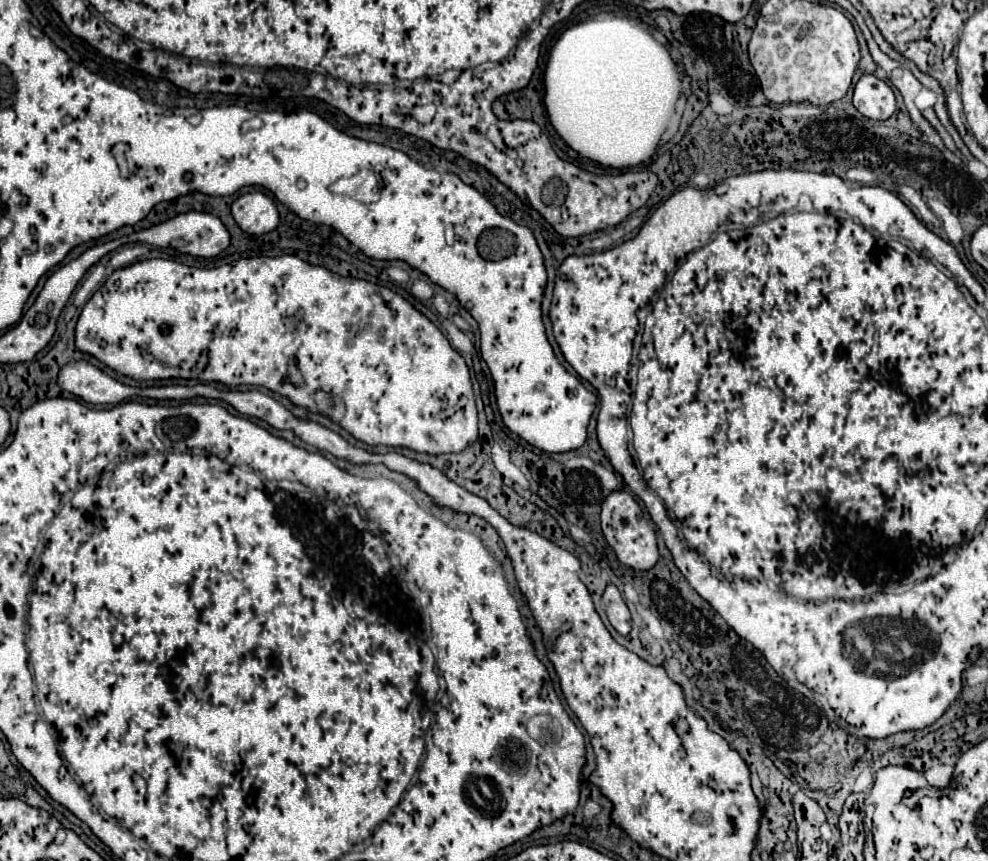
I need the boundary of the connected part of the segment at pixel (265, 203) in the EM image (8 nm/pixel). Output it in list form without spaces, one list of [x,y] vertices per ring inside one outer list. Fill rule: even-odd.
[[[259,191],[241,195],[231,205],[231,215],[241,231],[251,235],[269,233],[279,223],[279,213],[275,203]]]

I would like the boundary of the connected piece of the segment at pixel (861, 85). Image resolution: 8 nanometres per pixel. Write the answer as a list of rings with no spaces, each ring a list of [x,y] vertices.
[[[863,75],[857,81],[853,89],[853,105],[861,115],[877,121],[889,119],[897,109],[893,89],[875,75]]]

